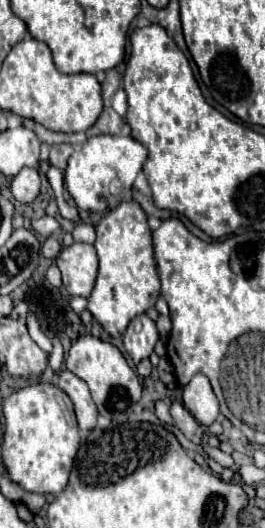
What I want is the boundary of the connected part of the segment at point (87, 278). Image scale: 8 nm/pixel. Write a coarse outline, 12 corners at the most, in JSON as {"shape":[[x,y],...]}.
{"shape":[[72,243],[56,265],[70,295],[90,297],[98,273],[94,245]]}

